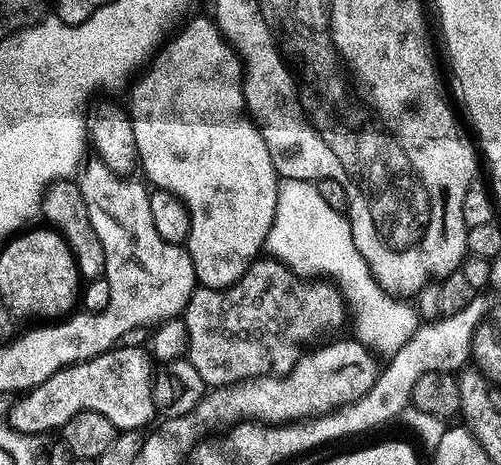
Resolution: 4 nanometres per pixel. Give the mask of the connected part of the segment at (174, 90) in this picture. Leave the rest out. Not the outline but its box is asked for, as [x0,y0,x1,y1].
[126,18,278,291]

